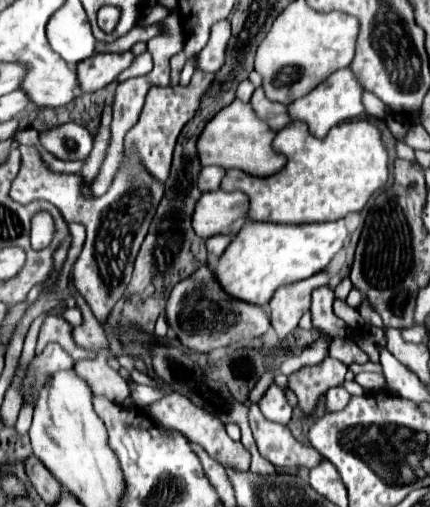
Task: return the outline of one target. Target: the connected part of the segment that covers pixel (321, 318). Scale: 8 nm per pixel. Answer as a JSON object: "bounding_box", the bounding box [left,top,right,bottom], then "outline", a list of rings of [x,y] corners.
{"bounding_box":[310,287,346,339],"outline":[[[316,287],[312,291],[310,311],[312,311],[314,329],[334,339],[346,335],[346,323],[334,315],[332,303],[334,303],[334,291],[330,287]]]}

